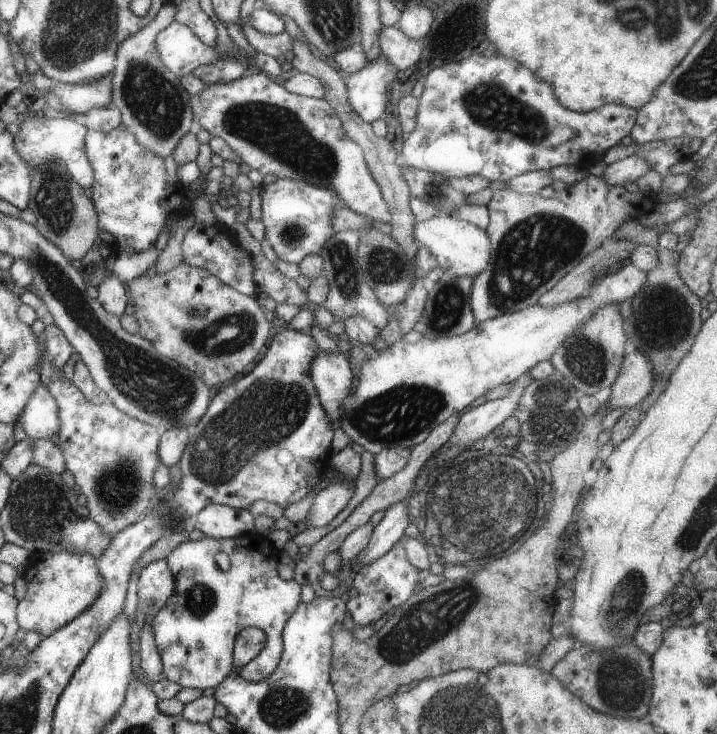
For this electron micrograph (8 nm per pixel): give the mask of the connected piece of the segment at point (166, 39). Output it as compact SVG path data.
M171 22L163 28L155 40L157 56L161 64L178 78L203 64L218 63L217 50L206 46L181 22Z

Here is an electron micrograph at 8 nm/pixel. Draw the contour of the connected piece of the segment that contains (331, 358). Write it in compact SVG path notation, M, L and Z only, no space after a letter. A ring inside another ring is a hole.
M319 350L309 362L309 378L317 392L323 411L337 426L341 416L341 402L351 390L351 370L348 358L341 352Z

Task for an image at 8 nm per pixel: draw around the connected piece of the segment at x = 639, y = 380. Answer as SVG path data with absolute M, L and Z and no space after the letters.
M639 350L624 355L619 373L611 384L611 394L603 404L605 412L608 413L617 408L635 407L647 396L651 390L651 384L653 384L653 378L647 358Z

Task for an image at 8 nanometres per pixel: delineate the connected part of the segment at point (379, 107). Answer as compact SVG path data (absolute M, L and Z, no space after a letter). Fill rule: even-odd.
M379 54L377 60L347 77L345 92L352 114L359 121L373 123L383 117L386 88L395 87L397 70Z

